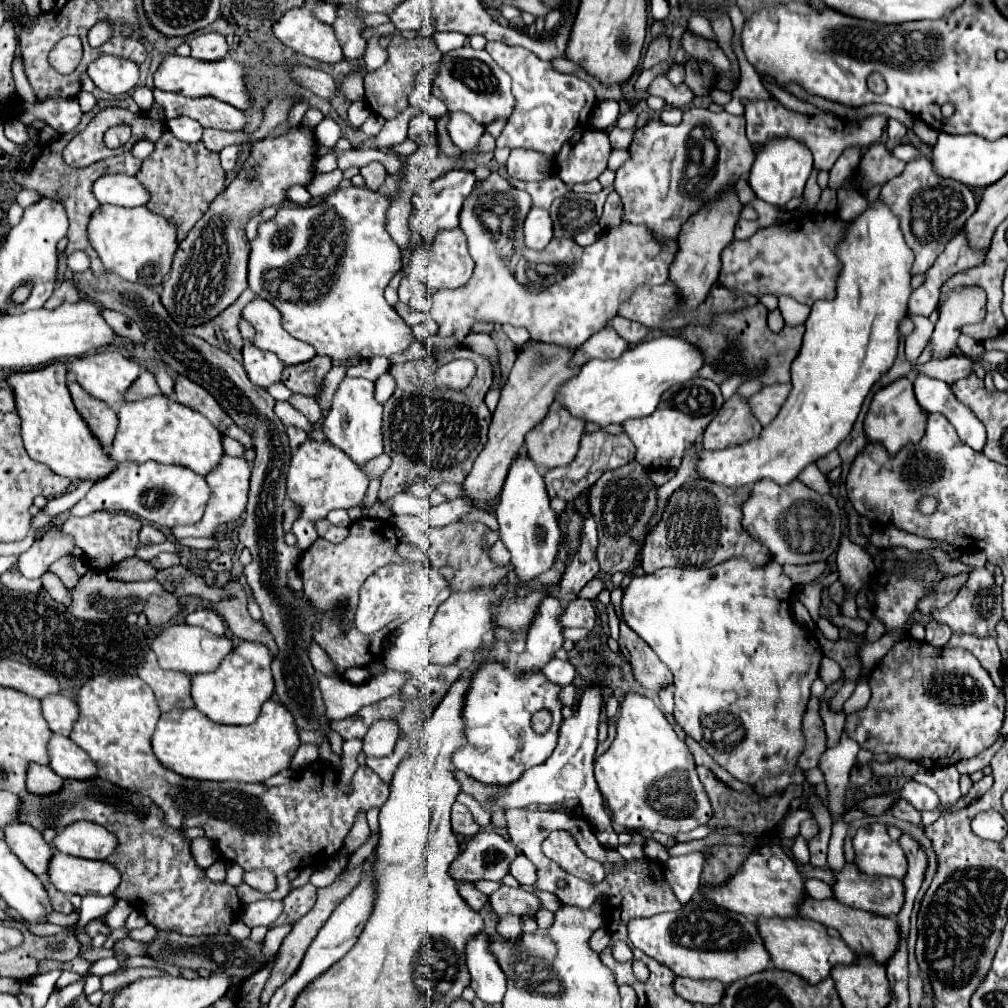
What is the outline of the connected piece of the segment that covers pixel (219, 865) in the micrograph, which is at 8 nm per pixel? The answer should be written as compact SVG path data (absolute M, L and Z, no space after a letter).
M214 862L214 864L206 870L206 876L208 876L212 882L224 882L224 878L226 878L226 866L224 866L224 862Z

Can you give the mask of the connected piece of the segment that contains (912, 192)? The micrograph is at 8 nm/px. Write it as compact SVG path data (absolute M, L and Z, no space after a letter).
M924 154L910 160L900 176L882 186L880 200L888 204L888 208L900 218L900 228L904 232L906 244L914 252L912 276L924 274L934 264L938 254L962 230L968 216L972 216L972 212L976 210L972 190L956 180L938 176L932 168L932 162Z

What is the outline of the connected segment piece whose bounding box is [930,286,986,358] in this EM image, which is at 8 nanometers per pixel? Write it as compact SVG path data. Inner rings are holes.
M958 288L942 296L938 304L938 322L930 344L934 348L934 358L952 356L960 328L966 324L976 324L986 314L986 294L982 288Z

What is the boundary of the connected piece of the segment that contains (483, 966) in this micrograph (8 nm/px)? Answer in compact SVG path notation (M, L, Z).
M482 934L474 936L466 948L466 960L472 976L470 988L476 992L476 998L486 1004L496 1004L504 998L506 976L496 964L496 958L488 952L488 944L490 938L484 938Z

